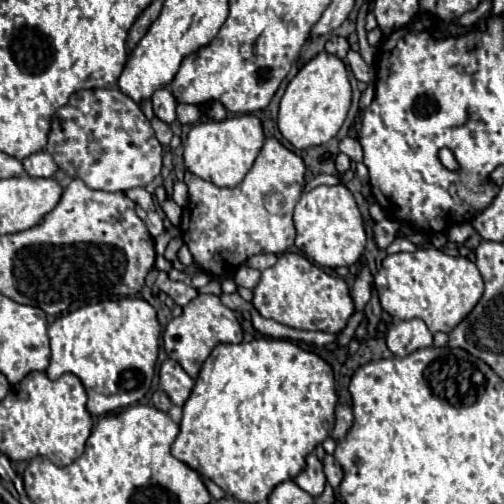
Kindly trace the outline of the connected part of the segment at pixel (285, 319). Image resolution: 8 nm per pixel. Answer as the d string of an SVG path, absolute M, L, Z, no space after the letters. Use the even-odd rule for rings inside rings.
M283 253L273 267L261 273L259 283L253 289L251 303L259 315L303 331L339 333L353 313L347 283L341 277L325 273L299 253Z

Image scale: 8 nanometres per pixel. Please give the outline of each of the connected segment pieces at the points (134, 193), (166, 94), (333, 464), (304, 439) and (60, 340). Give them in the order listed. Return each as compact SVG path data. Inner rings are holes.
M139 187L139 189L129 189L125 195L127 195L129 199L133 199L137 205L141 205L145 211L147 211L147 207L149 207L149 205L155 205L155 203L153 203L151 193L149 193L149 191L145 191L143 187Z
M159 89L159 91L155 91L151 101L153 101L153 111L155 111L155 117L157 117L157 119L165 121L167 125L171 125L171 123L177 119L177 113L175 113L177 101L175 101L175 97L171 95L169 89Z
M325 455L323 465L325 465L327 481L331 483L331 487L333 487L333 489L339 489L341 481L343 481L343 469L341 469L341 465L335 461L335 457L333 457L333 455Z
M259 337L259 339L253 339L249 343L237 343L237 345L221 343L207 357L207 361L205 361L205 365L203 365L203 369L199 373L199 379L195 381L191 397L183 405L183 419L181 419L181 425L179 425L181 431L179 431L177 439L175 439L175 443L171 445L171 453L179 461L183 461L191 469L195 469L199 475L203 475L203 477L211 479L213 483L217 483L225 493L231 493L233 499L247 501L247 503L259 503L259 501L265 501L269 497L269 493L279 483L291 481L295 475L299 475L305 469L307 455L313 453L315 447L319 443L323 443L329 437L331 429L335 427L335 405L337 403L339 403L339 393L335 391L335 377L333 377L333 369L329 367L329 363L323 361L319 355L301 349L293 341L289 341L289 339L273 339L273 337Z
M121 297L85 305L57 317L49 327L51 363L45 373L49 379L59 379L65 373L77 375L89 397L87 411L97 417L107 415L139 403L149 391L159 355L159 335L157 313L143 298Z

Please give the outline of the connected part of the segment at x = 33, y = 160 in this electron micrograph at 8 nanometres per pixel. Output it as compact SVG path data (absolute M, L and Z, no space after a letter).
M39 151L23 159L23 167L31 177L53 177L57 173L55 159L47 151Z

